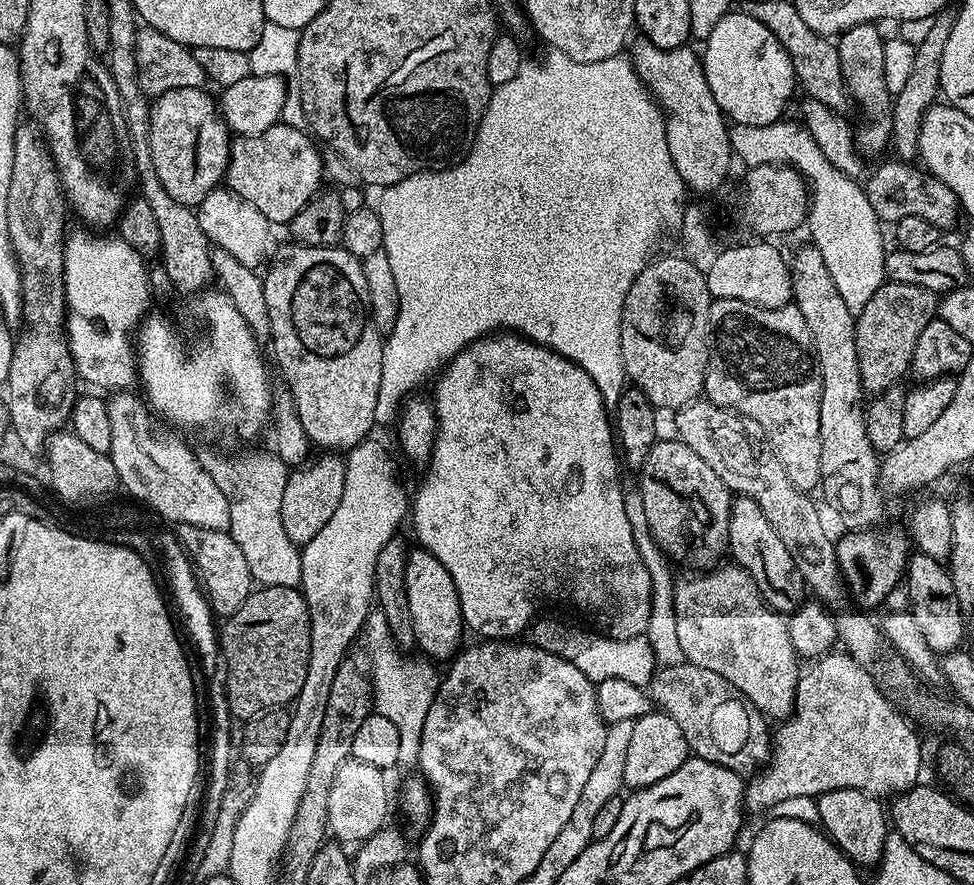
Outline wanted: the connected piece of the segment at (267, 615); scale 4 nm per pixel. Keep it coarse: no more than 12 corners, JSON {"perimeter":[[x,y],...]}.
{"perimeter":[[257,587],[219,629],[232,708],[252,719],[306,680],[300,588]]}

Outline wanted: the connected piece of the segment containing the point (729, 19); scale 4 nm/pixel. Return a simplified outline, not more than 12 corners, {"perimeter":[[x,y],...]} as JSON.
{"perimeter":[[747,14],[703,41],[704,77],[733,125],[785,115],[796,75]]}

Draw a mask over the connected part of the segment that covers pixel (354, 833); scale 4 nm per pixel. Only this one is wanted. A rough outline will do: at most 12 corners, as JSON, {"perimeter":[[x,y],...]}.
{"perimeter":[[342,762],[328,832],[356,846],[385,827],[385,773]]}

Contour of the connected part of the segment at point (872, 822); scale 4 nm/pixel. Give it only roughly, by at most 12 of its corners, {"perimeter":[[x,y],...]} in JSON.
{"perimeter":[[862,790],[815,797],[818,824],[857,866],[880,863],[890,820]]}

